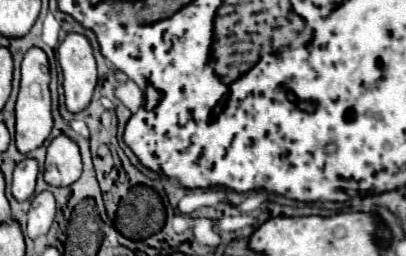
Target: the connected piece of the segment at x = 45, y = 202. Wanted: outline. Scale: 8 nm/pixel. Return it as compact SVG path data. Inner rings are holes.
M42 192L32 200L30 214L28 214L28 228L26 234L30 238L38 238L48 234L56 216L56 198L52 192Z

